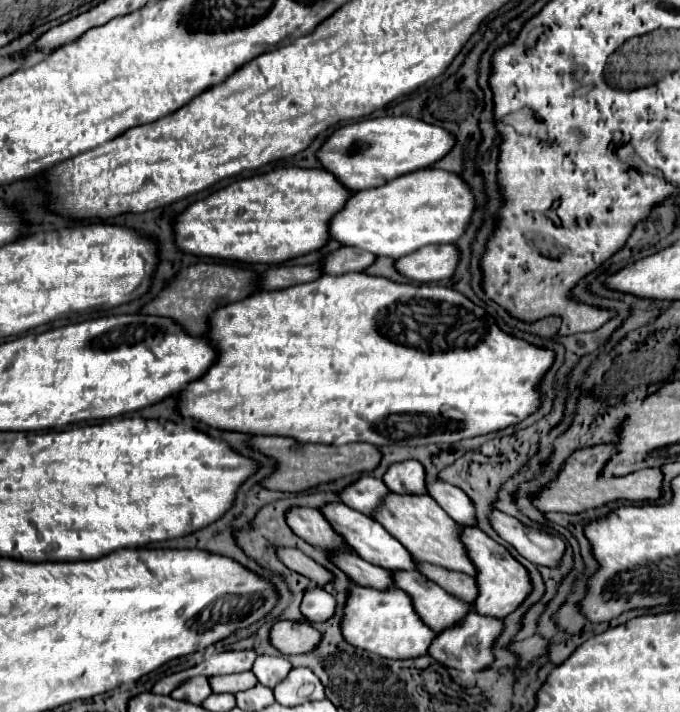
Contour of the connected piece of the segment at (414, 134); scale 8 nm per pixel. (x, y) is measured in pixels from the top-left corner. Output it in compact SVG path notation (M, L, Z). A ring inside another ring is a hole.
M413 117L363 119L333 131L315 153L321 167L335 175L349 191L379 187L399 175L425 169L445 157L455 139L443 127L429 125Z

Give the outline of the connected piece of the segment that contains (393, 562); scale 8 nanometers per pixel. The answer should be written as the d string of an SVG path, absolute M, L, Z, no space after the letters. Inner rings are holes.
M327 503L323 505L321 509L321 515L329 521L329 525L333 527L335 533L341 535L341 539L365 561L377 565L377 567L383 567L387 571L395 571L395 569L415 569L415 563L409 555L409 551L395 539L391 537L373 517L369 515L363 515L363 513L357 513L353 509L349 509L347 505L343 503Z

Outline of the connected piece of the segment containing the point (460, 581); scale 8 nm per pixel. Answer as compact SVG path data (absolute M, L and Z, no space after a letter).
M417 563L417 569L421 571L421 575L425 575L427 579L431 579L439 587L443 587L449 595L453 595L465 603L475 601L477 583L473 581L473 577L457 573L457 571L449 571L445 567L433 567L431 563Z

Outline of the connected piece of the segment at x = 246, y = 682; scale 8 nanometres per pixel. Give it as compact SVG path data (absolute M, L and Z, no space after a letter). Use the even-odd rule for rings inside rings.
M251 671L247 673L235 673L235 675L215 675L209 679L209 685L213 687L213 693L239 693L245 689L251 689L257 685L257 679Z

